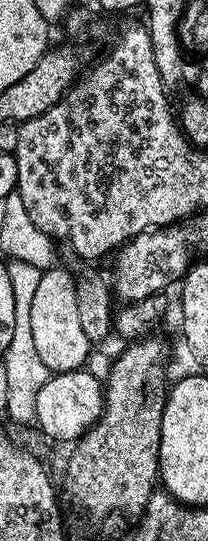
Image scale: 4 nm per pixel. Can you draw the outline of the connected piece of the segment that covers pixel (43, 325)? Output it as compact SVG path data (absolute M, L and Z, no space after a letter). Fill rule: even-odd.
M61 267L42 270L39 285L31 297L31 333L43 365L51 373L77 371L86 366L91 344L83 325L79 325L79 301L74 272Z

